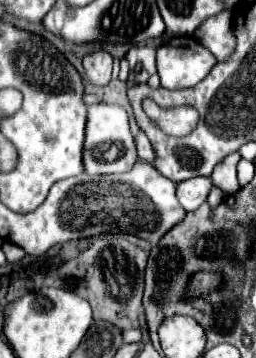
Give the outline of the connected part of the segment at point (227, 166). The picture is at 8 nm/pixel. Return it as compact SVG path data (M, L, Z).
M232 153L226 159L220 161L220 165L214 167L214 173L210 175L214 185L220 187L224 193L232 193L232 189L236 189L236 163L238 163L240 155Z

